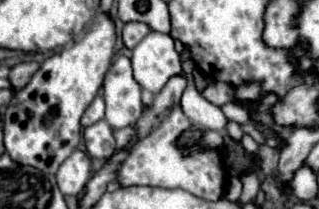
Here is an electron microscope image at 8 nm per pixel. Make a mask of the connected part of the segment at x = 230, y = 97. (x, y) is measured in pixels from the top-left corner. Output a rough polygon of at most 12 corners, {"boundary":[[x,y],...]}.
{"boundary":[[208,85],[201,94],[218,107],[234,101],[234,87]]}

